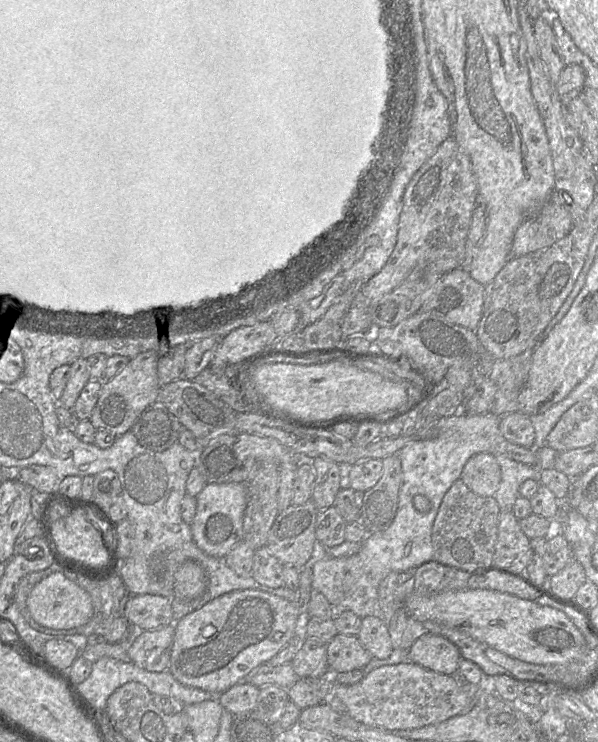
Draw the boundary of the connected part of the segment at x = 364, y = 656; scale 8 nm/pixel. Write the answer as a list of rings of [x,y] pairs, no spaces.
[[[338,633],[327,643],[327,661],[334,673],[362,669],[372,658],[355,635]]]

